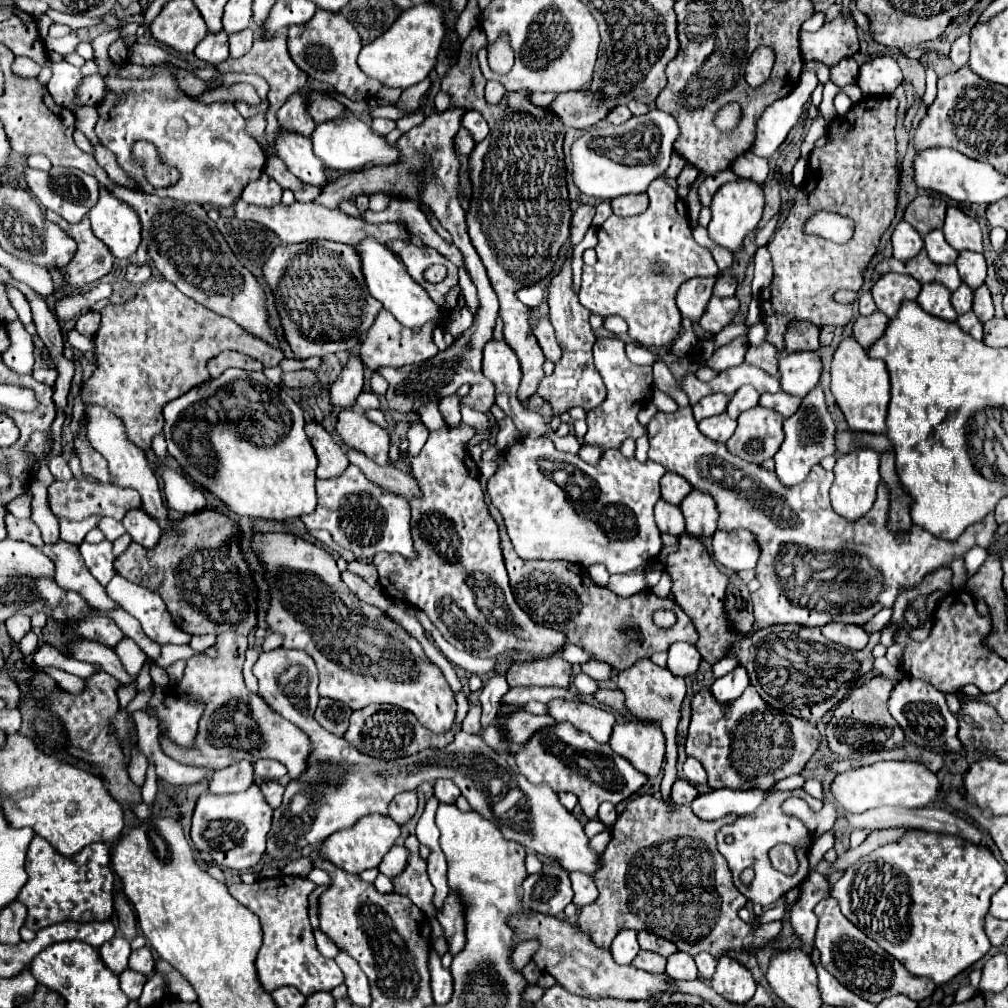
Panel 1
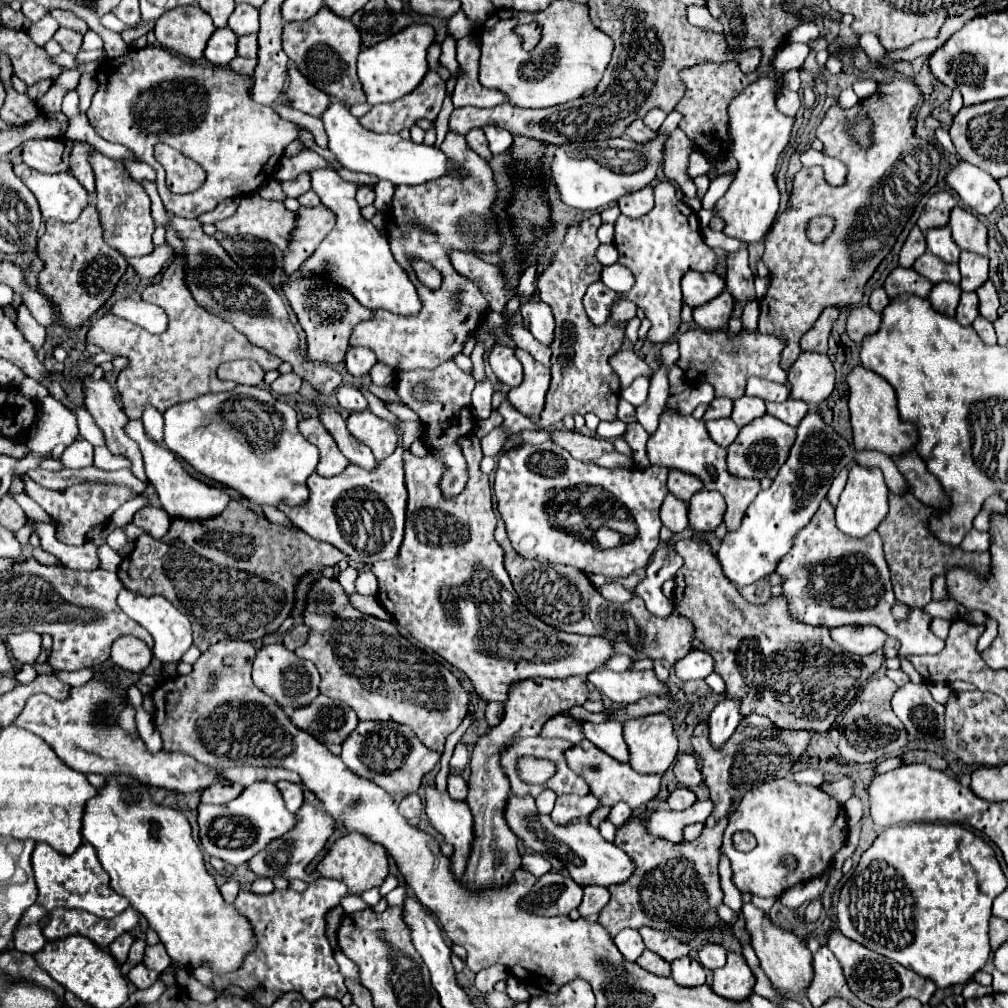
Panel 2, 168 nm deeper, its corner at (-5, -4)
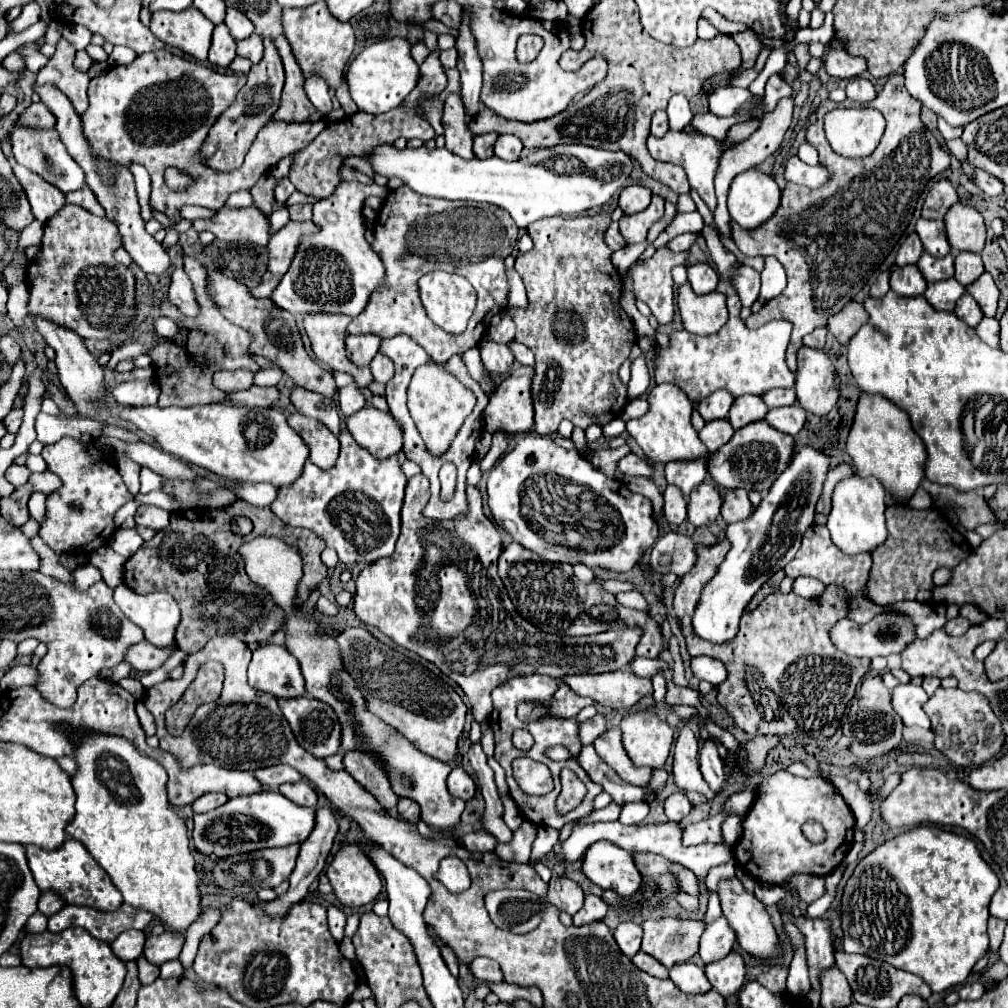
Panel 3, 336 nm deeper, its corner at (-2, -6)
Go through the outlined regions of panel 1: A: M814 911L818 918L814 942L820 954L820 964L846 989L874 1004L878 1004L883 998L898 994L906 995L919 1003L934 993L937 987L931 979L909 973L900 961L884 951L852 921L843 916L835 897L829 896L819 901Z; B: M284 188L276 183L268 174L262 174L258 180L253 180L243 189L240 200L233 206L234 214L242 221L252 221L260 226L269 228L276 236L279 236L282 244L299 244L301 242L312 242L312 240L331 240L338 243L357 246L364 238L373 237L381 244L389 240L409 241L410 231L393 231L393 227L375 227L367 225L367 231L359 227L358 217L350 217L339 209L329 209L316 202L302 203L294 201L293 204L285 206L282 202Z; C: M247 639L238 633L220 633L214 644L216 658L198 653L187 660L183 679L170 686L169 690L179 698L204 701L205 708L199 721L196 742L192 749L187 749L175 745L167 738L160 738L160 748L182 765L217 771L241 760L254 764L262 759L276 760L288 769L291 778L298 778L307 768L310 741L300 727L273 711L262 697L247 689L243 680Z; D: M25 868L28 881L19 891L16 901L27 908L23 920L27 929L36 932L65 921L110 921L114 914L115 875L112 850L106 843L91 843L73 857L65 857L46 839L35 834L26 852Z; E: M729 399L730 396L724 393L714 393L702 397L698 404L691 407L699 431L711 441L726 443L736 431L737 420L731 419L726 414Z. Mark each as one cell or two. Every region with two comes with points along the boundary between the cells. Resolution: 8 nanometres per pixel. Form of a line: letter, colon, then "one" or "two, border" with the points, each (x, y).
A: one
B: two, border (240, 200), (245, 200), (259, 206), (270, 206), (282, 202)
C: one
D: one
E: two, border (725, 412), (708, 416), (698, 422)

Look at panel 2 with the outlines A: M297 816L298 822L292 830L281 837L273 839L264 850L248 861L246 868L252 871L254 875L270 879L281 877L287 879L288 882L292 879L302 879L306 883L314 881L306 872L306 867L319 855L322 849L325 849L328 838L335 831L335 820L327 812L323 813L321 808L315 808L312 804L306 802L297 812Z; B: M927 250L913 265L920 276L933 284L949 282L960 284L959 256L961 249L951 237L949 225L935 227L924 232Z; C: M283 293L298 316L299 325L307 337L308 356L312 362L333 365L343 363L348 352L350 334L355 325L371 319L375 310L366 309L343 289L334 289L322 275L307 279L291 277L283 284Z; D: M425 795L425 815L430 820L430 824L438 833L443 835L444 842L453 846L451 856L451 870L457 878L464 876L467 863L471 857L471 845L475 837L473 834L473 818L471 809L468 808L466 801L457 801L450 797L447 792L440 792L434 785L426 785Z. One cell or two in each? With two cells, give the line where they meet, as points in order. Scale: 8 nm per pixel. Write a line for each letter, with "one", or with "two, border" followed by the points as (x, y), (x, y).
A: one
B: two, border (927, 250), (945, 262), (957, 262)
C: one
D: one

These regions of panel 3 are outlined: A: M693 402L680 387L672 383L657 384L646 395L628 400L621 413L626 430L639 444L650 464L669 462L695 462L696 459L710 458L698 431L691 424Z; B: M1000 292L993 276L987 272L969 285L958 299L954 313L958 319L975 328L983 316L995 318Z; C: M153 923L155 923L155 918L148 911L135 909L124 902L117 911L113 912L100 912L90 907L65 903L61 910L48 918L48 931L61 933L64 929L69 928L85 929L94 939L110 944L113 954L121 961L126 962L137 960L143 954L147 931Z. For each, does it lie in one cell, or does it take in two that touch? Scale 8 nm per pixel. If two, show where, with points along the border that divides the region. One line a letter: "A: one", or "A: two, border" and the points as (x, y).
A: two, border (645, 395), (649, 405), (647, 412), (639, 417), (633, 417), (625, 421)
B: two, border (966, 292), (974, 299), (984, 315)
C: two, border (146, 931), (134, 928), (125, 929), (109, 943)

